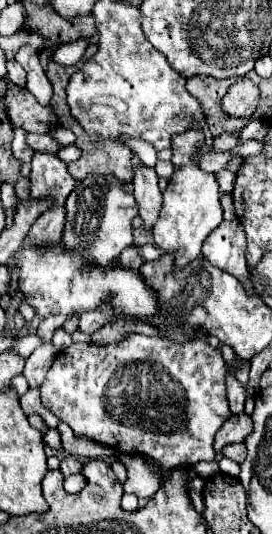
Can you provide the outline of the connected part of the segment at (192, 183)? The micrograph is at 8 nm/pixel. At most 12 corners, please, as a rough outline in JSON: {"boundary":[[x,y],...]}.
{"boundary":[[197,130],[175,134],[175,172],[153,226],[177,268],[223,222],[215,174]]}

